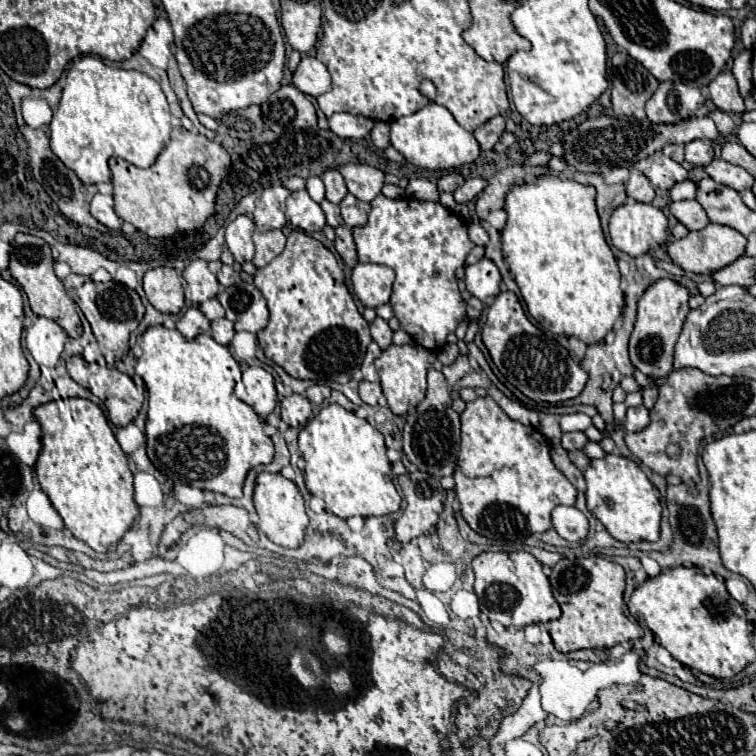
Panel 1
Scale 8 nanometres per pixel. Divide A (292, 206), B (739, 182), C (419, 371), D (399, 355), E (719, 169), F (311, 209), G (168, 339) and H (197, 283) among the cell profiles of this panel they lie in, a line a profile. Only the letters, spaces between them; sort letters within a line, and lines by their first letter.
A F
B E
C D
G
H

